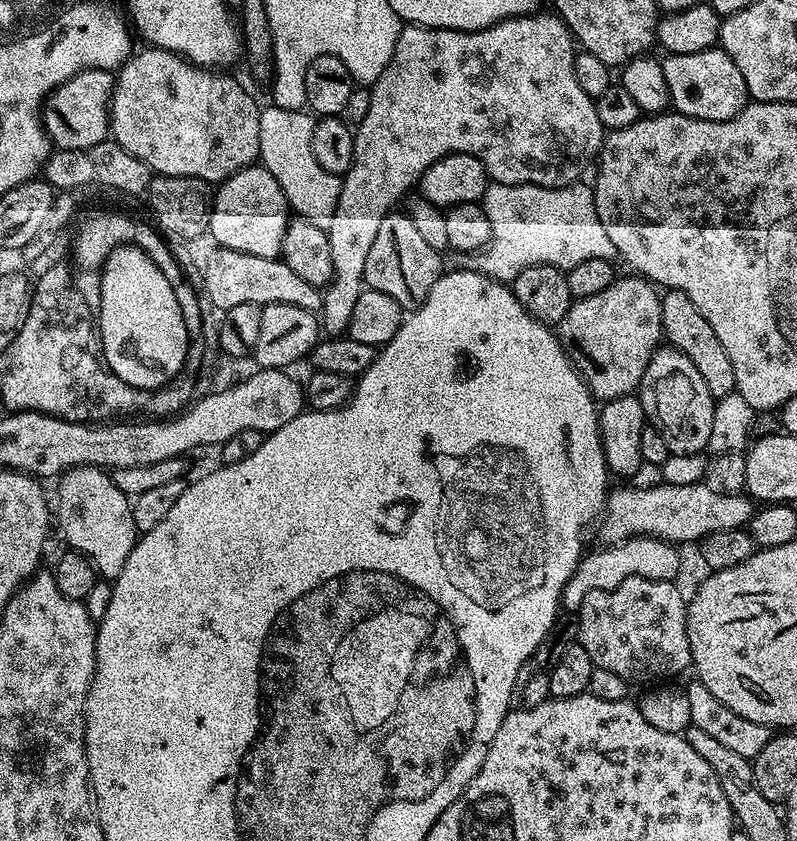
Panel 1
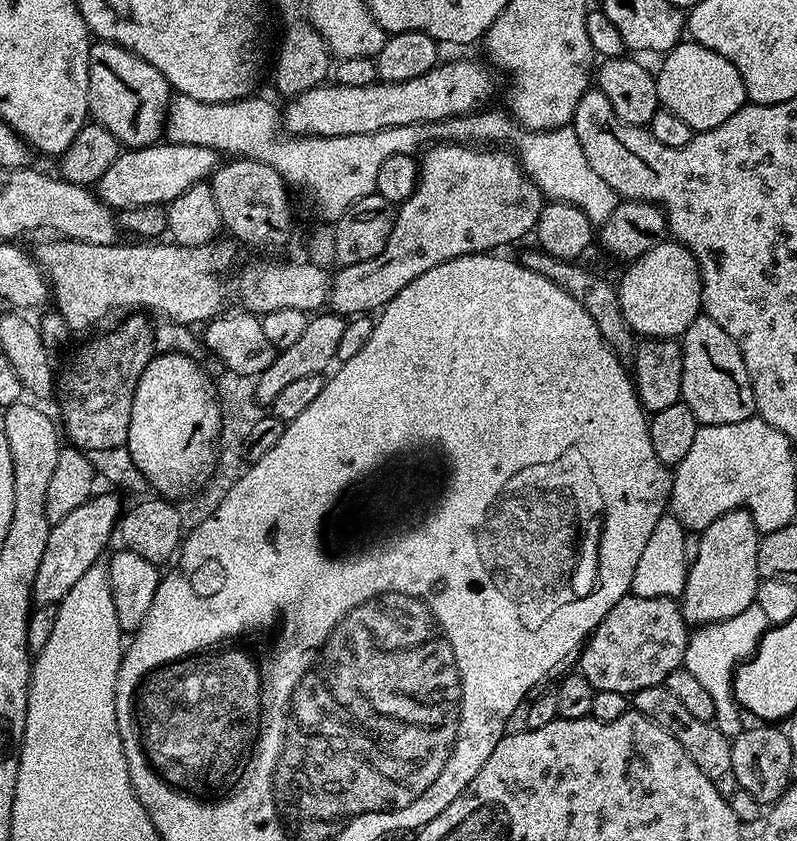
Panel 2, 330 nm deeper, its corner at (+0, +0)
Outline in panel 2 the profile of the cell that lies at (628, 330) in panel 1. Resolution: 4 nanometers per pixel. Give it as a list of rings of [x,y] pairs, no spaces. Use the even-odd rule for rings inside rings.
[[[668,238],[625,268],[628,269],[618,281],[616,292],[622,317],[635,335],[640,338],[683,337],[690,322],[702,312],[700,267],[691,250]]]

